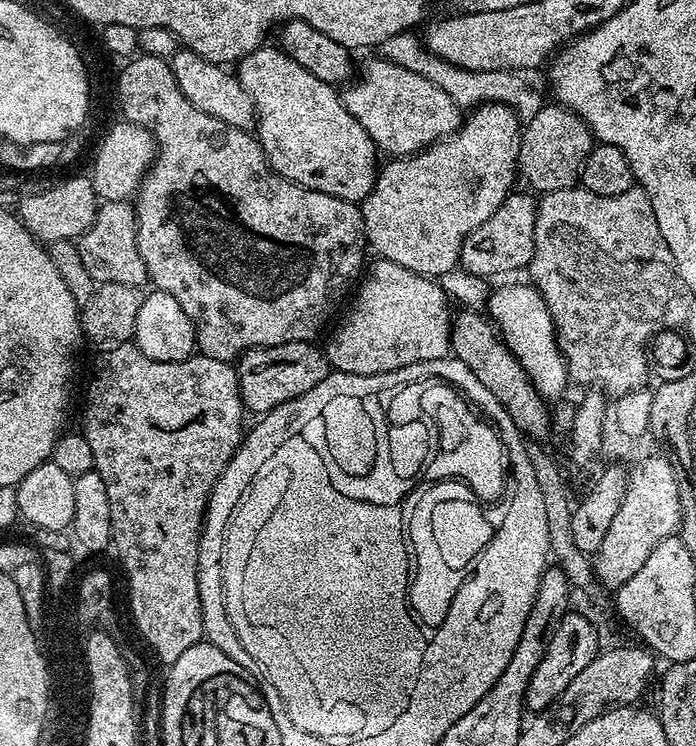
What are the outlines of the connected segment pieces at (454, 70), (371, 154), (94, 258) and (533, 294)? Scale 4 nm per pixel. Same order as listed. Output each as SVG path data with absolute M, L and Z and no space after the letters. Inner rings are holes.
M405 30L387 40L382 46L383 59L394 62L398 66L404 66L406 70L414 70L414 74L422 74L422 78L434 82L434 86L438 86L438 90L446 90L446 94L450 94L452 101L462 110L475 110L481 104L504 104L505 107L511 108L521 121L526 122L530 118L534 118L534 114L538 114L538 110L544 107L545 97L540 97L528 85L528 80L524 77L527 75L516 70L511 72L475 72L459 68L432 55L425 48L423 39L419 35L412 35L416 34Z
M268 47L255 48L249 56L238 61L238 79L256 107L254 132L268 164L279 176L285 176L287 180L310 190L318 190L334 198L363 202L376 181L378 149L375 142L370 134L366 134L366 130L362 130L362 122L358 122L358 118L346 110L341 93L333 85L314 78L310 70L302 70L302 66L298 66L298 62L290 59L279 47Z
M106 200L97 207L94 222L78 238L82 266L97 285L121 284L143 289L149 283L146 262L138 254L136 209L128 200Z
M528 282L504 284L501 288L493 287L489 291L487 305L495 316L494 324L504 338L504 345L515 354L518 362L522 362L526 374L541 396L563 397L570 385L568 361L564 359L560 343L556 341L556 327L540 291Z

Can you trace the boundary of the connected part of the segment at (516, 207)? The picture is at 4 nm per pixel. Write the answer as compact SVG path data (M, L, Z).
M516 190L509 194L502 206L498 206L498 210L494 210L494 214L490 214L490 218L486 218L486 222L482 222L482 226L478 226L478 230L471 232L462 242L458 263L461 269L483 278L500 276L515 268L527 269L532 260L537 201L527 191L524 192Z

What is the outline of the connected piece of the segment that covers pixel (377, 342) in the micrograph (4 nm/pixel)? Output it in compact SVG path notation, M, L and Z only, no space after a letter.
M376 258L373 261L373 264L371 261L367 265L359 281L360 289L359 284L355 289L356 301L353 302L352 309L345 314L344 321L337 326L336 333L328 340L326 355L329 365L338 372L373 376L402 370L418 362L445 359L452 347L453 313L448 312L450 300L439 283L435 279L414 274L406 270L406 266L398 266L389 260Z

